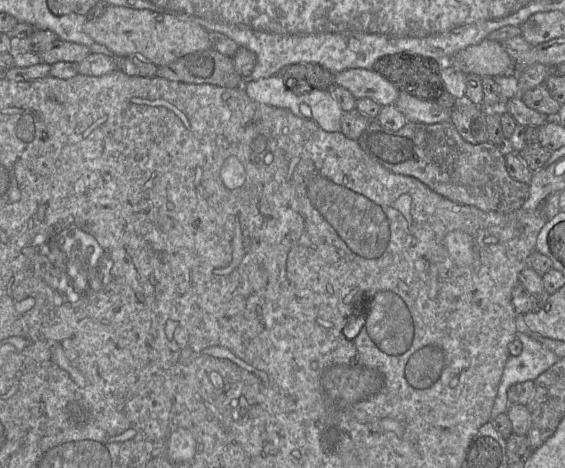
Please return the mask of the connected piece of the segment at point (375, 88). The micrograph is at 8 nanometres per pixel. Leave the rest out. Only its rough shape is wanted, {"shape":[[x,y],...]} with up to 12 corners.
{"shape":[[348,69],[336,86],[356,100],[393,105],[399,91],[372,70]]}

